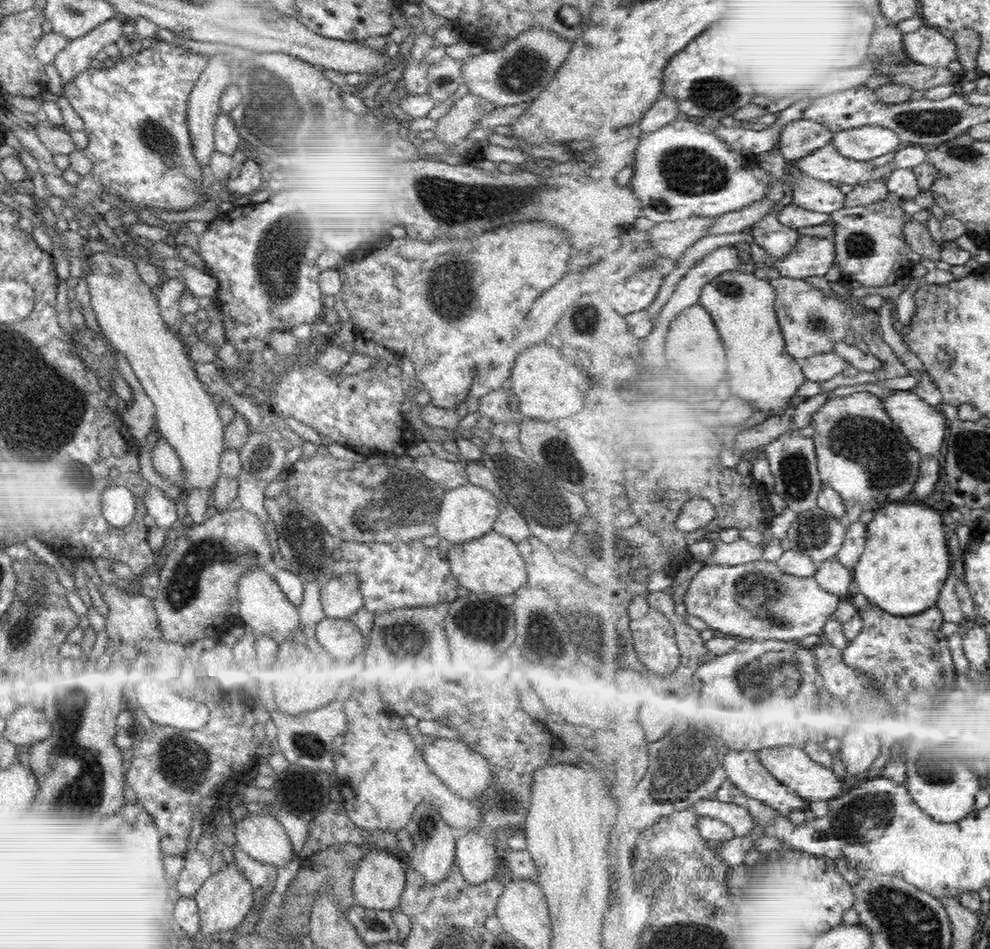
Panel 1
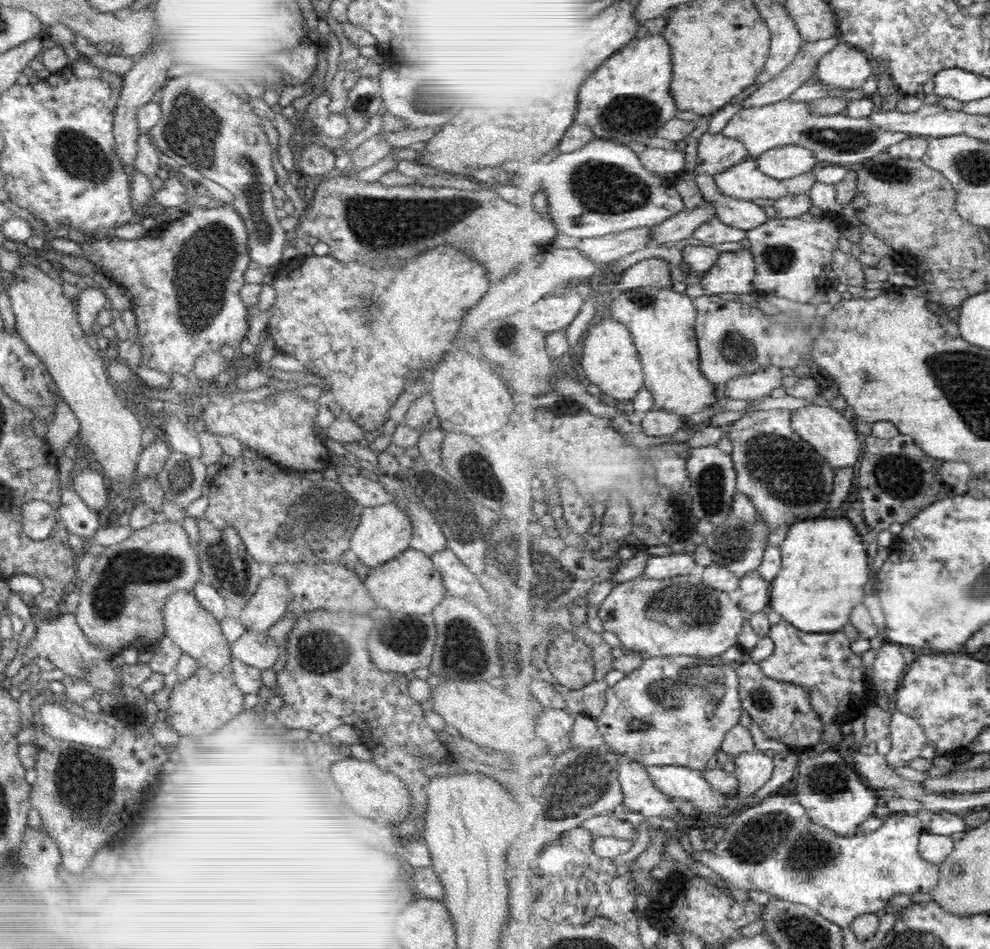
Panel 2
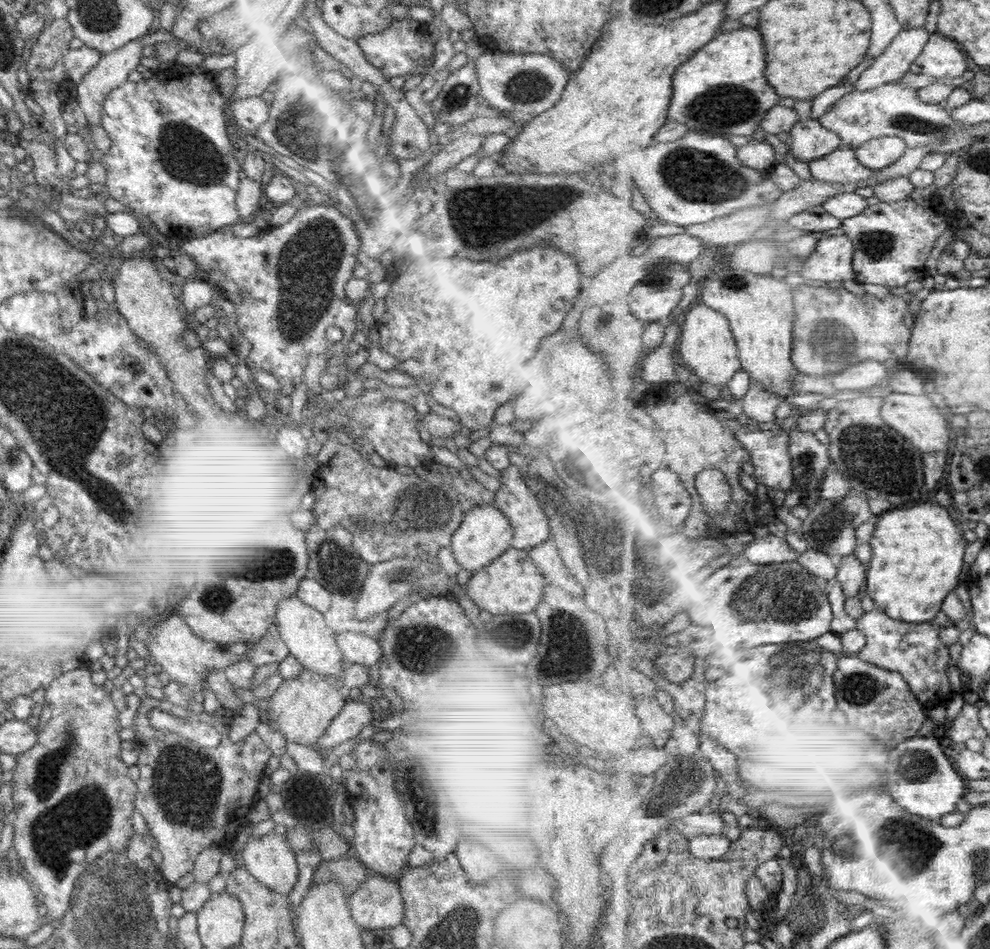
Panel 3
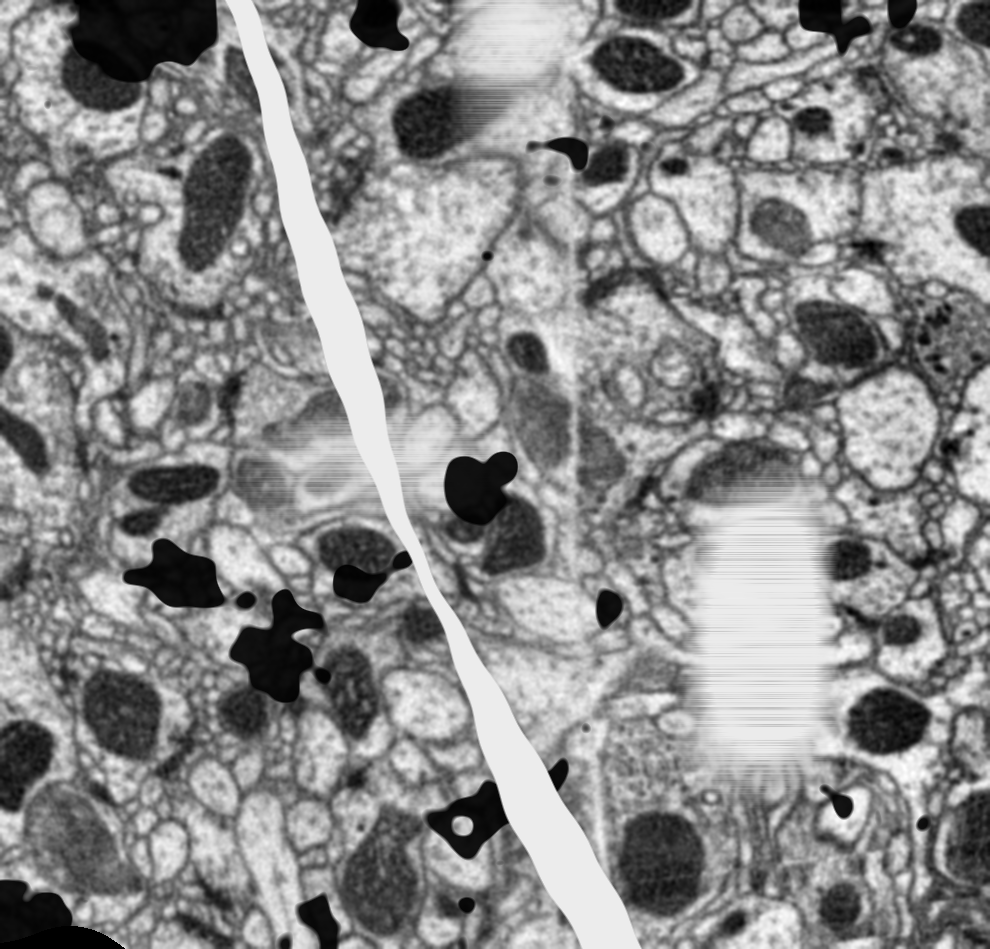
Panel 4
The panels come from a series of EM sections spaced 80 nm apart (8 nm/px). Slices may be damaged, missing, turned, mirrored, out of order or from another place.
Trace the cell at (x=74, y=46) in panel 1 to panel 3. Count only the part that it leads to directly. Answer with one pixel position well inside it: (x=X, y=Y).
(x=113, y=68)

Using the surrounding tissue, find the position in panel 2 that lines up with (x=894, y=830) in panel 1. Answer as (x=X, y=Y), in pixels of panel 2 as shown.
(x=792, y=849)

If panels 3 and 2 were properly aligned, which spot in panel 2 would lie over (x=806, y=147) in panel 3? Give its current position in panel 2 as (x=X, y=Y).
(x=709, y=157)

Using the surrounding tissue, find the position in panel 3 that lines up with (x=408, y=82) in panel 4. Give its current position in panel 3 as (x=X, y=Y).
(x=470, y=178)

